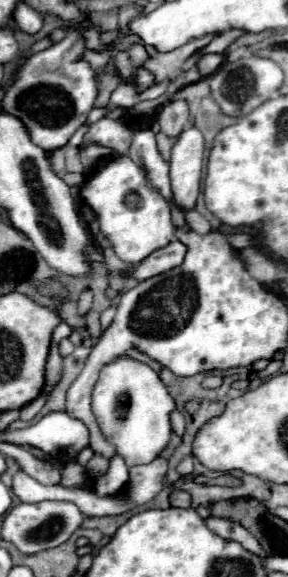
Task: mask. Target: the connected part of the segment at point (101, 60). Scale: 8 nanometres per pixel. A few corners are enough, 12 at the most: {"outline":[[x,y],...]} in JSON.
{"outline":[[84,52],[84,60],[94,70],[110,62],[110,52]]}

